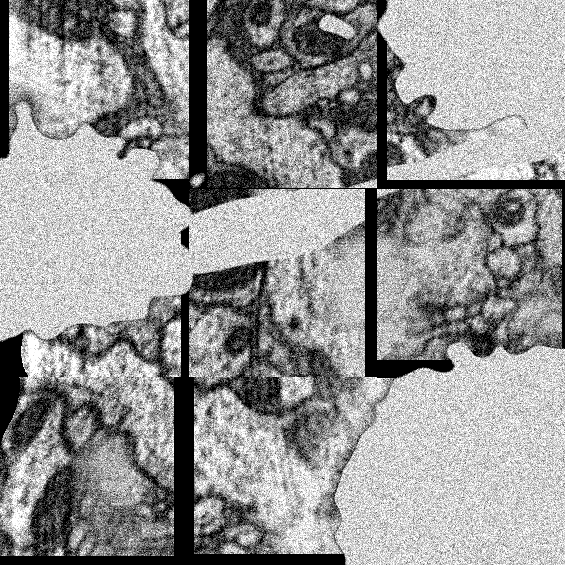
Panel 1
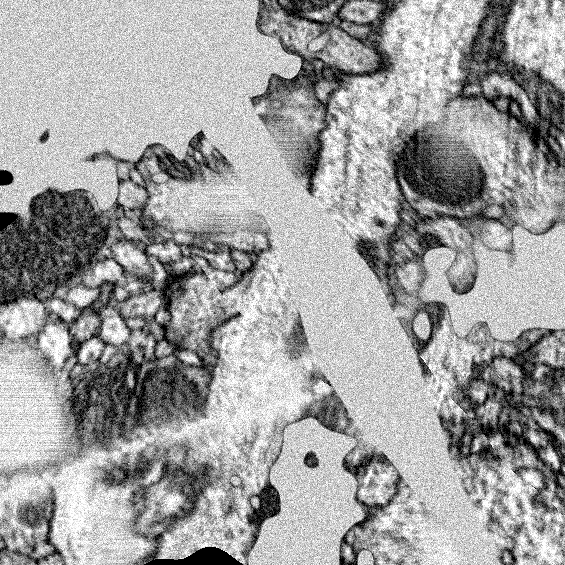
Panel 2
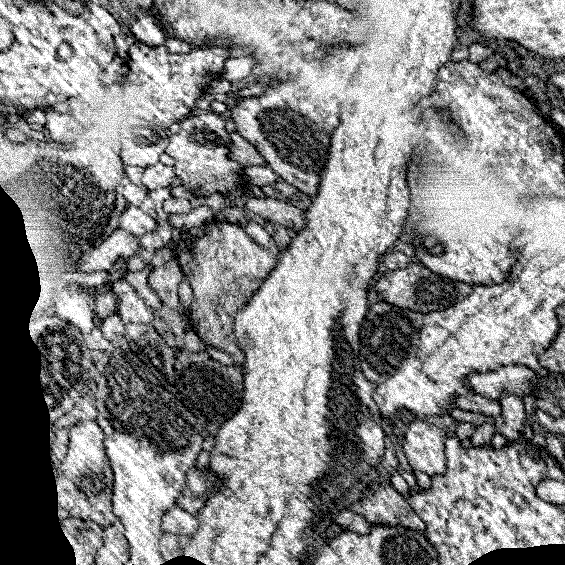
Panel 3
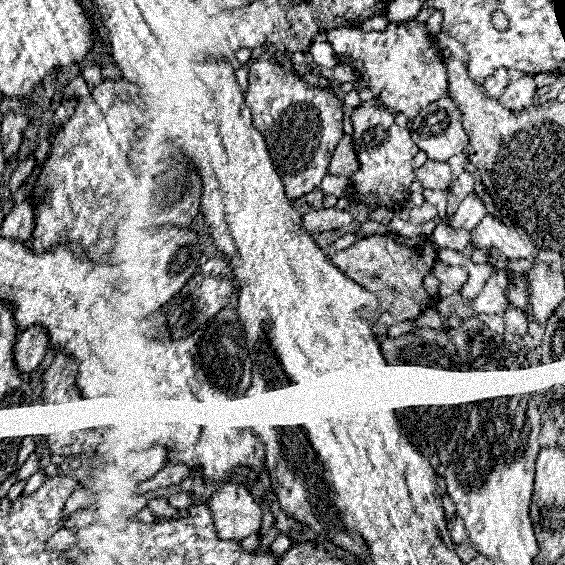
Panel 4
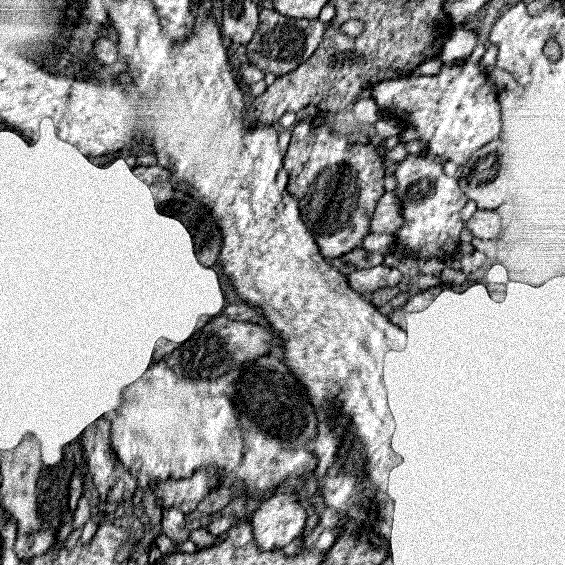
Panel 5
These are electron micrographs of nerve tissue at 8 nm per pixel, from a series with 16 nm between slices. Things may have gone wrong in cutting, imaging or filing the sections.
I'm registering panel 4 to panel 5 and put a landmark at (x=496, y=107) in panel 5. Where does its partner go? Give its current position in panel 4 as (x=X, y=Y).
(x=442, y=70)

